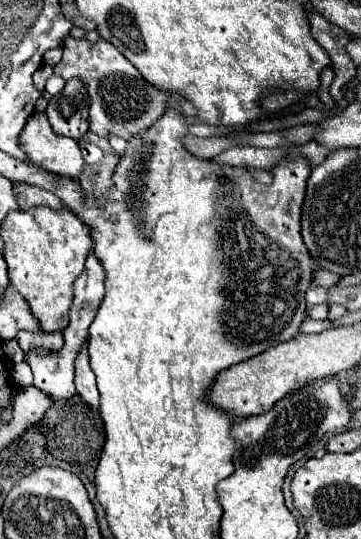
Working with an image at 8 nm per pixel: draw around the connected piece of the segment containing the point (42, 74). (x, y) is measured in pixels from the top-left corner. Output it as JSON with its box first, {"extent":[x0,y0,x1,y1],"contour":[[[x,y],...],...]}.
{"extent":[33,66,53,92],"contour":[[[41,66],[41,68],[35,72],[33,82],[35,82],[35,88],[37,88],[39,92],[45,90],[45,82],[47,82],[49,76],[53,76],[53,66]]]}

